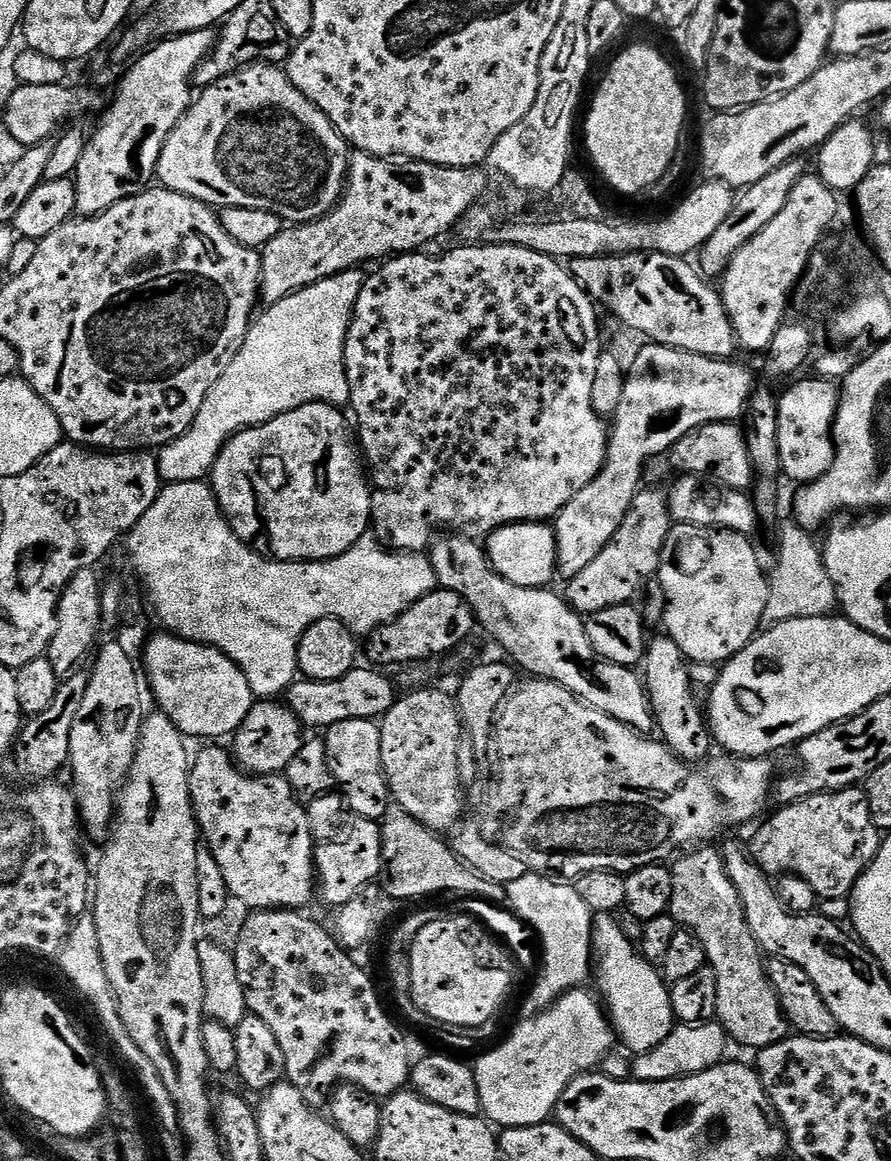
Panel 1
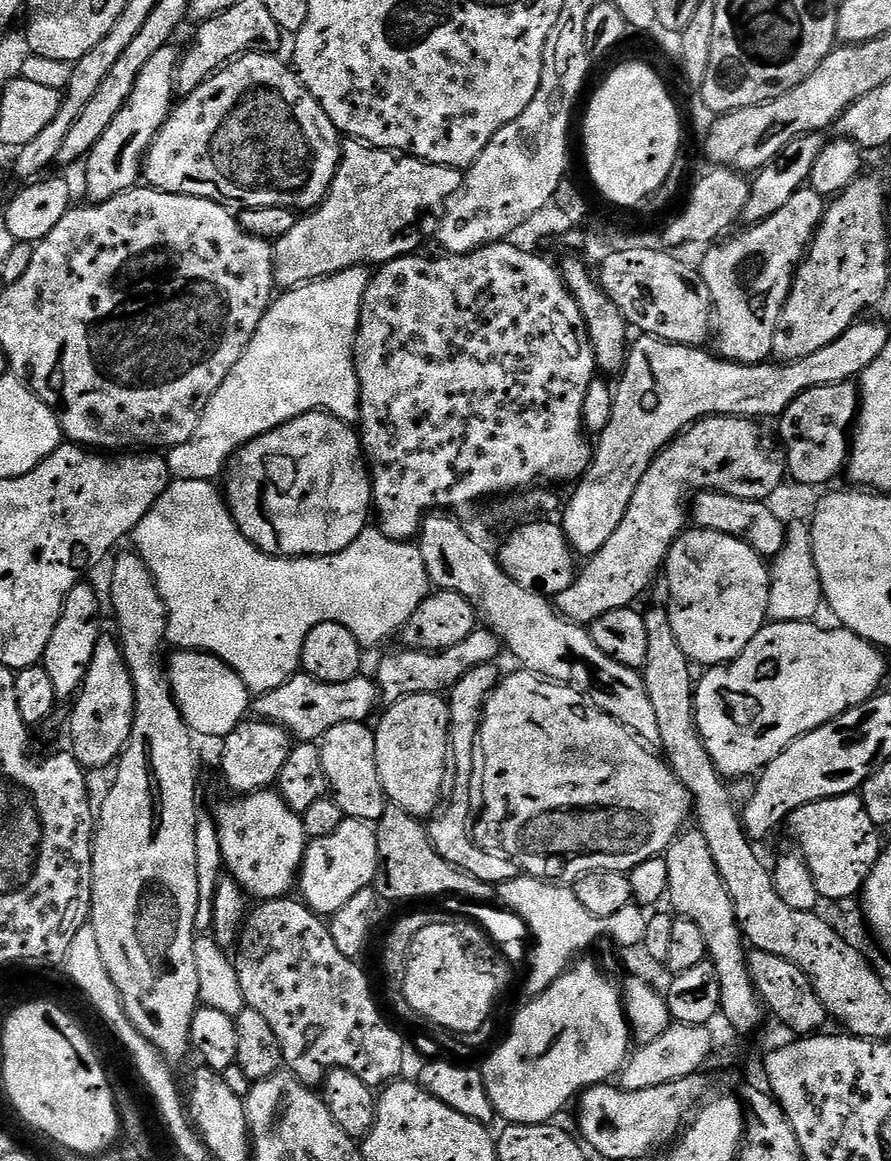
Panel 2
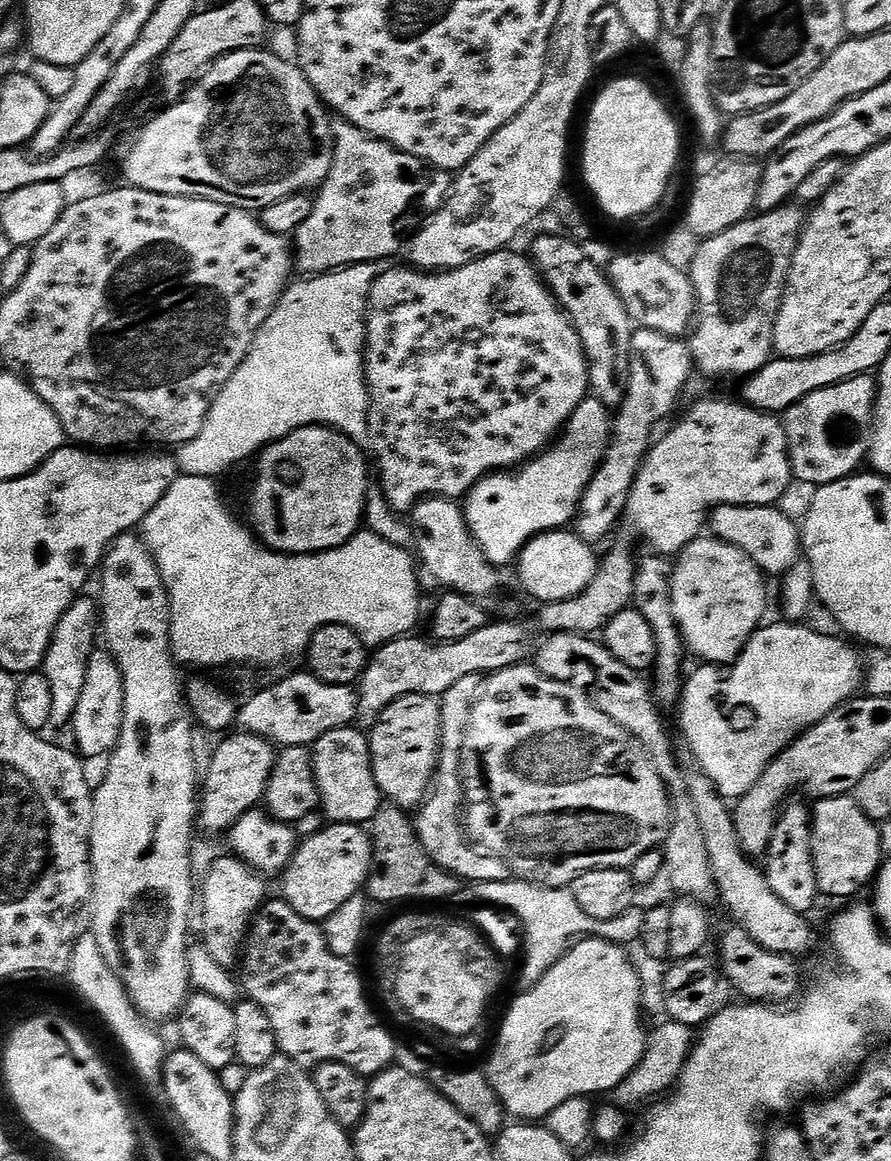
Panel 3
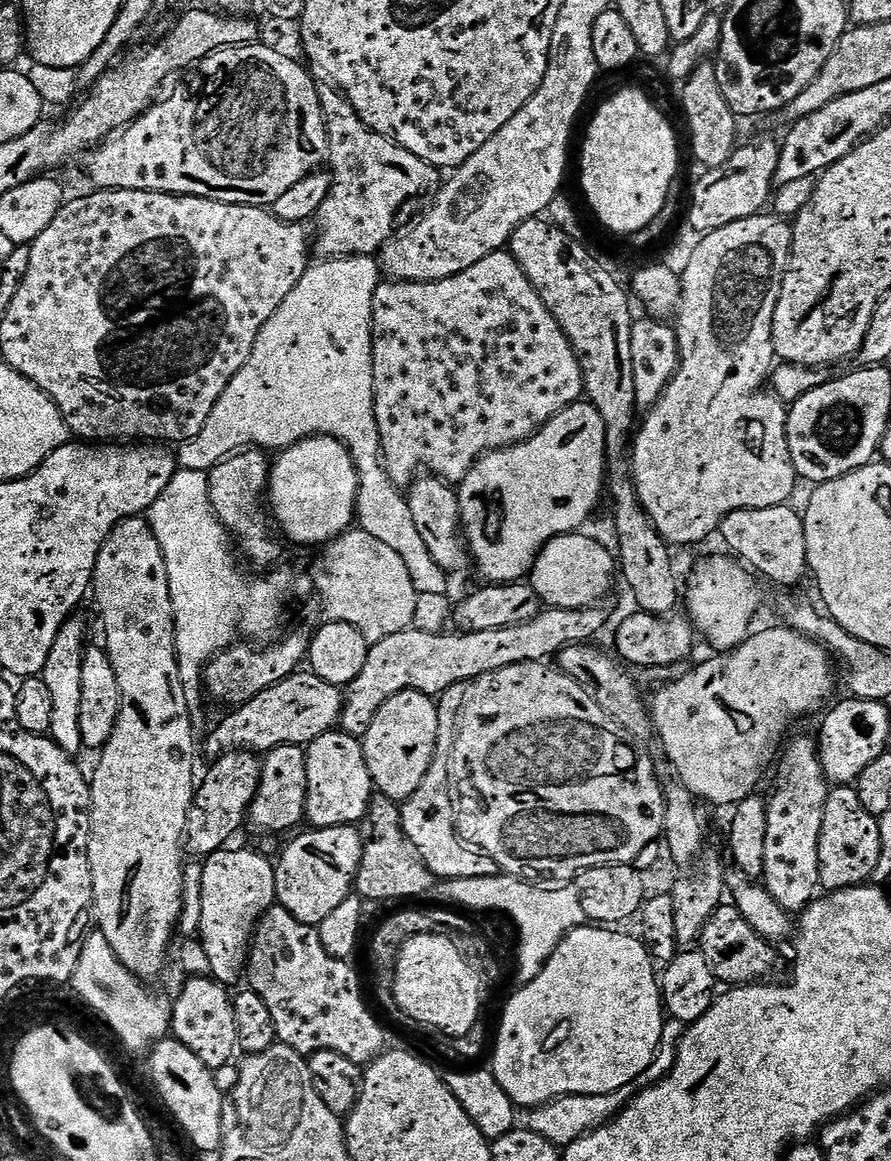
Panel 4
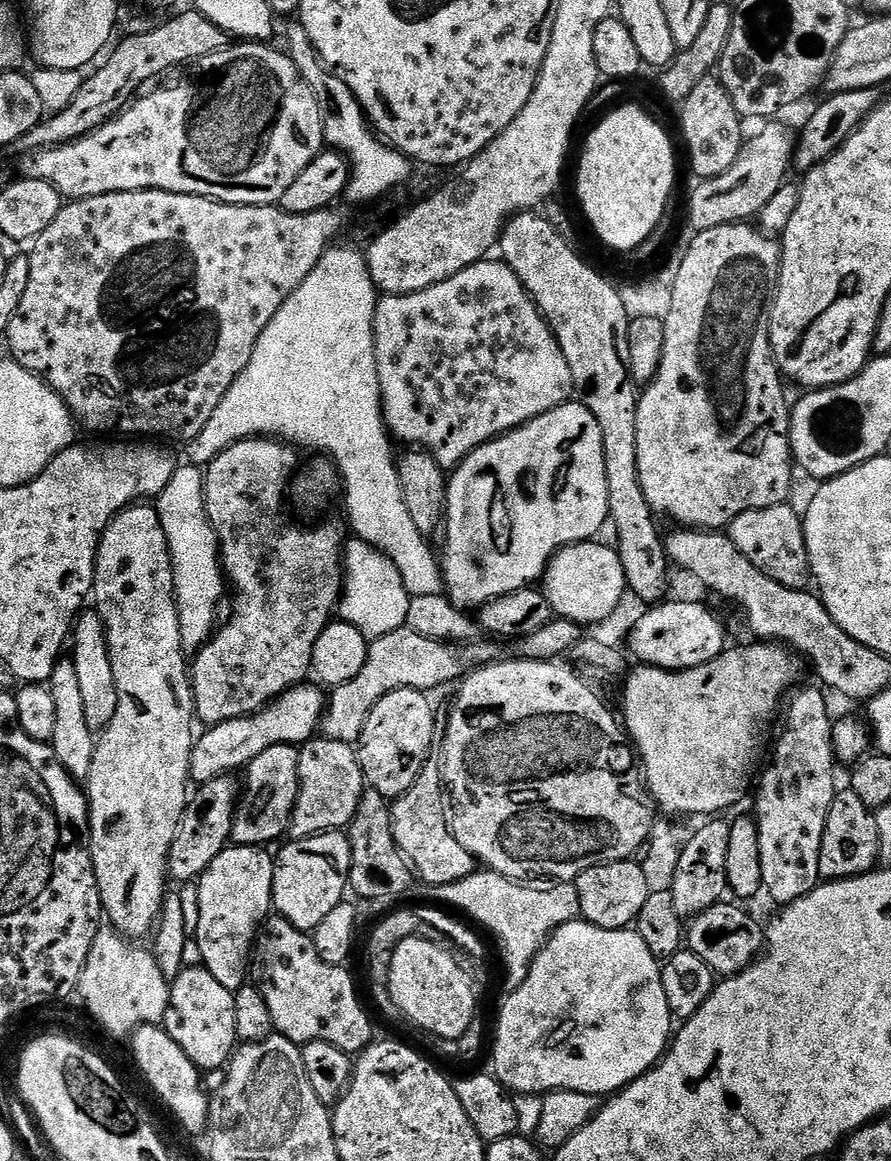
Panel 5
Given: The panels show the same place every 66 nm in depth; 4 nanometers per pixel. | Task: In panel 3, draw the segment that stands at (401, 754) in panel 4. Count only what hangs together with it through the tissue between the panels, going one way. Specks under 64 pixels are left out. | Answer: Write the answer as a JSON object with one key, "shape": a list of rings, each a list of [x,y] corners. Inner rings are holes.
{"shape":[[[410,694],[406,698],[398,698],[391,706],[380,713],[375,728],[371,729],[372,769],[381,793],[388,796],[393,805],[405,810],[415,809],[424,803],[430,785],[436,775],[436,763],[440,761],[440,735],[442,734],[442,718],[440,717],[440,701],[434,696]]]}

